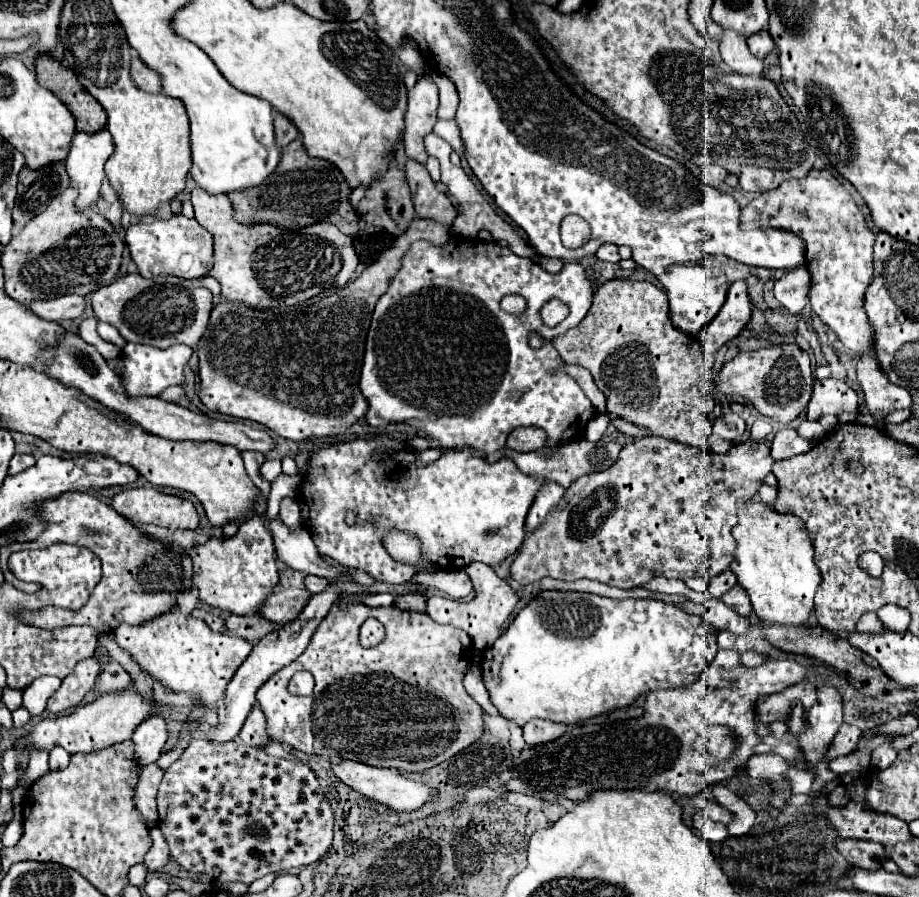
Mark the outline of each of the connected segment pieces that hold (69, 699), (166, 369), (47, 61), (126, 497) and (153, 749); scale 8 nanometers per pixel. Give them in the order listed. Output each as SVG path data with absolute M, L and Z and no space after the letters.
M96 658L82 660L70 674L70 680L64 680L58 692L50 696L46 710L52 714L60 714L68 708L78 706L80 700L86 696L86 692L94 686L98 674L100 674L100 662Z
M126 344L122 348L120 360L122 360L122 372L120 376L120 384L124 388L124 394L130 398L156 398L160 396L162 390L166 390L168 386L174 384L182 384L186 380L184 376L184 368L188 364L192 356L192 348L190 346L170 346L166 350L154 348L154 346L142 346L142 344Z
M40 56L36 60L36 78L68 106L76 118L76 132L94 134L106 126L106 110L82 88L70 68L64 68L50 56Z
M154 488L124 490L112 498L110 506L124 518L140 524L156 524L170 530L196 530L198 526L198 514L190 500Z
M150 716L144 720L132 734L132 744L134 744L134 762L138 766L146 766L158 760L158 756L164 752L166 744L166 722L162 716Z

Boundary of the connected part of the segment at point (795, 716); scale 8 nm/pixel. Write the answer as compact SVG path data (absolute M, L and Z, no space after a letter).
M800 704L792 706L792 718L790 718L788 726L790 726L792 734L800 734L806 728L806 722L802 722L802 706Z

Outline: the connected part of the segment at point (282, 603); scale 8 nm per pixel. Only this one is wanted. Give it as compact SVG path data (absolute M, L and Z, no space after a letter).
M308 590L276 592L276 594L268 596L264 606L260 608L260 616L274 620L278 624L290 624L292 620L296 620L300 616L300 612L306 606L306 602L310 600L310 596L312 594Z

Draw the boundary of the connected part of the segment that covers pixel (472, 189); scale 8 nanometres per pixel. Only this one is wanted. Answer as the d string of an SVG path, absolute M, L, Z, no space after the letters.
M436 134L426 136L424 144L426 144L428 156L438 158L440 170L442 170L442 182L448 186L448 196L452 196L454 202L456 202L456 206L460 208L460 214L456 216L454 226L452 226L454 232L456 232L458 236L464 236L464 238L476 238L476 234L478 234L480 230L488 230L488 232L492 234L494 242L498 242L498 244L502 244L502 246L510 246L510 250L512 250L514 254L518 254L518 256L534 258L534 256L536 256L534 248L530 248L528 242L524 242L524 240L512 230L512 226L510 226L502 216L496 214L496 210L494 210L494 208L488 204L488 200L480 194L480 190L470 182L470 178L466 176L466 172L464 172L460 166L454 166L454 164L450 162L452 147L447 142L444 142L442 138L438 138Z

